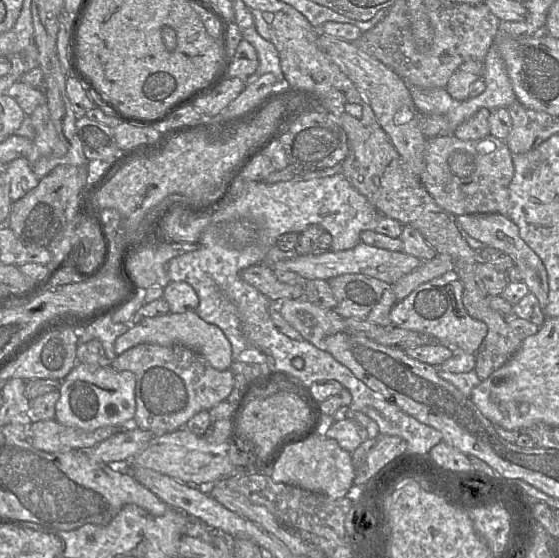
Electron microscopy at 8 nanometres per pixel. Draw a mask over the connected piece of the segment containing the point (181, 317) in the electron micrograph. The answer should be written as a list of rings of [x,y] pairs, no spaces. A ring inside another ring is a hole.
[[[195,311],[168,313],[142,320],[117,338],[114,347],[115,353],[119,356],[139,344],[180,345],[193,349],[201,354],[218,371],[228,370],[232,364],[232,347],[224,332],[216,325],[202,320]]]

